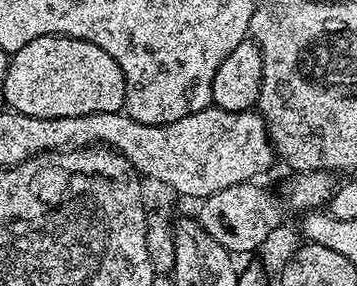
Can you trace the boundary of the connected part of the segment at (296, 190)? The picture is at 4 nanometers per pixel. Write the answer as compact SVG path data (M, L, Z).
M305 170L293 173L291 177L281 188L280 198L256 186L260 184L255 181L234 184L230 188L222 188L222 192L214 192L199 203L200 226L233 256L254 253L283 224L284 213L300 216L327 207L338 185L337 175L330 170Z

